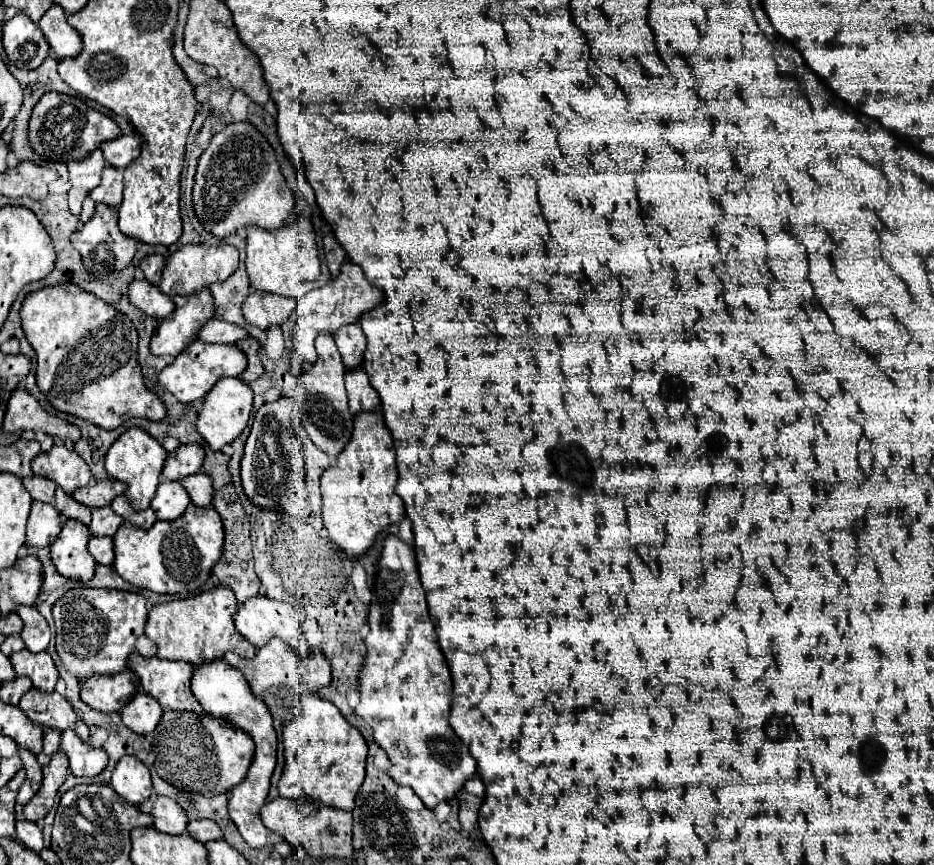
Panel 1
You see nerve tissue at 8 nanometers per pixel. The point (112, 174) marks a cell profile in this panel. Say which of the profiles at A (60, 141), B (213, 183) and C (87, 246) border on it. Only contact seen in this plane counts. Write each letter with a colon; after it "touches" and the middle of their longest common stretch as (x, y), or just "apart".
A: apart
B: apart
C: touches (107, 204)

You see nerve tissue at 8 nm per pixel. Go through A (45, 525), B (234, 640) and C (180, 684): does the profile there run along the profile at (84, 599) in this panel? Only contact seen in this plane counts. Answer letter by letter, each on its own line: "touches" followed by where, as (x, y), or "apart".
A: apart
B: touches (146, 634)
C: touches (140, 655)

